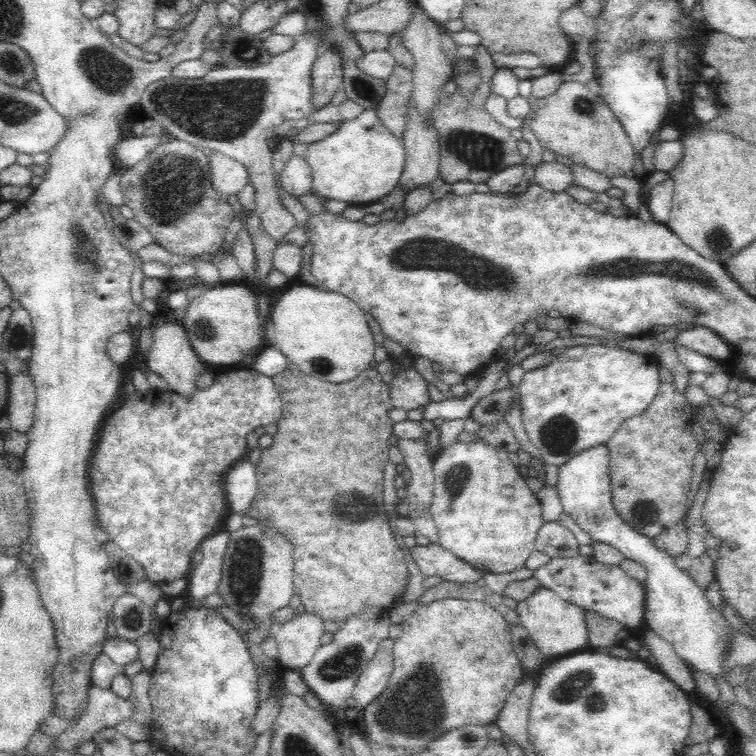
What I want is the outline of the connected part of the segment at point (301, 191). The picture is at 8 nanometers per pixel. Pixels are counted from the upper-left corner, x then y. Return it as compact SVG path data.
M292 153L279 174L279 180L283 190L298 199L306 193L312 194L312 169L304 156Z

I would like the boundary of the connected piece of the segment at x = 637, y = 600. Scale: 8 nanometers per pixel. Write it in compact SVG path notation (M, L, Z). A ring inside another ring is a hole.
M592 555L572 558L550 558L544 566L533 572L542 587L556 592L562 600L577 604L586 611L594 611L622 624L626 629L645 624L643 583L628 576L619 566L598 562Z

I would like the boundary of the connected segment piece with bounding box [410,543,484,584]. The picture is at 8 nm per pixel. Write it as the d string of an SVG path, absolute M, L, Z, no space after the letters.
M430 543L427 546L416 545L410 549L418 570L425 578L430 577L432 581L447 580L466 584L476 582L482 578L483 571L476 570L470 564L454 556L451 552L444 550L439 544Z

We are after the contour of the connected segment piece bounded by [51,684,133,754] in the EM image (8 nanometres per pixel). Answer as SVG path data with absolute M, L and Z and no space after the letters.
M92 684L88 694L88 706L75 724L71 723L59 735L51 737L51 746L79 754L78 744L89 740L104 728L115 727L122 719L130 719L132 705L128 699L116 696L111 689Z

